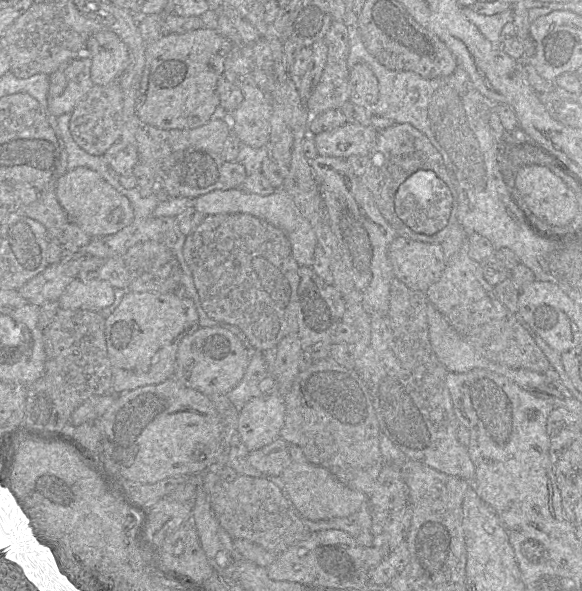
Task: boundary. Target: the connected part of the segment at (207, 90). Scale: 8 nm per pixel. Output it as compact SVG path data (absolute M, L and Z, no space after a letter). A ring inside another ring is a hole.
M202 27L179 34L163 34L145 44L145 65L135 101L139 119L153 127L191 130L211 119L220 103L217 81L220 78L231 42L217 30Z

